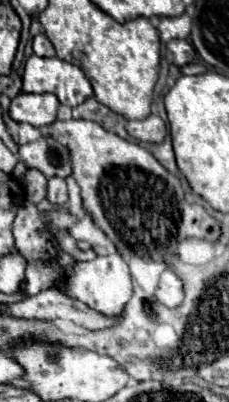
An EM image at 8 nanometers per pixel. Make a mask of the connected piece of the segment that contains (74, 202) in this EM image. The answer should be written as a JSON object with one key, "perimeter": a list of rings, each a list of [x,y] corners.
{"perimeter":[[[72,177],[72,179],[68,179],[66,183],[68,183],[68,193],[70,193],[68,209],[70,209],[70,213],[72,213],[72,215],[76,215],[76,217],[82,217],[82,215],[84,215],[84,211],[82,211],[80,187],[78,187],[78,183],[76,183],[76,179],[74,179],[74,177]]]}

